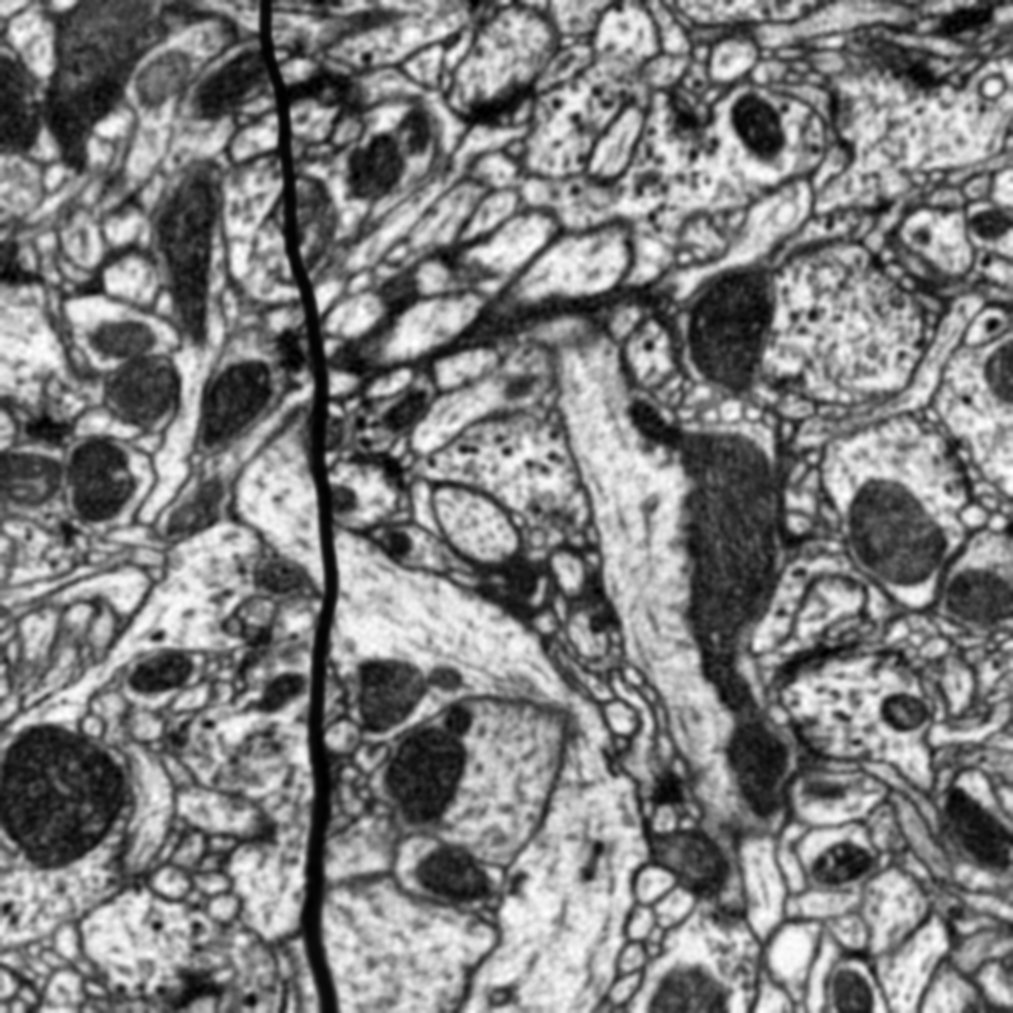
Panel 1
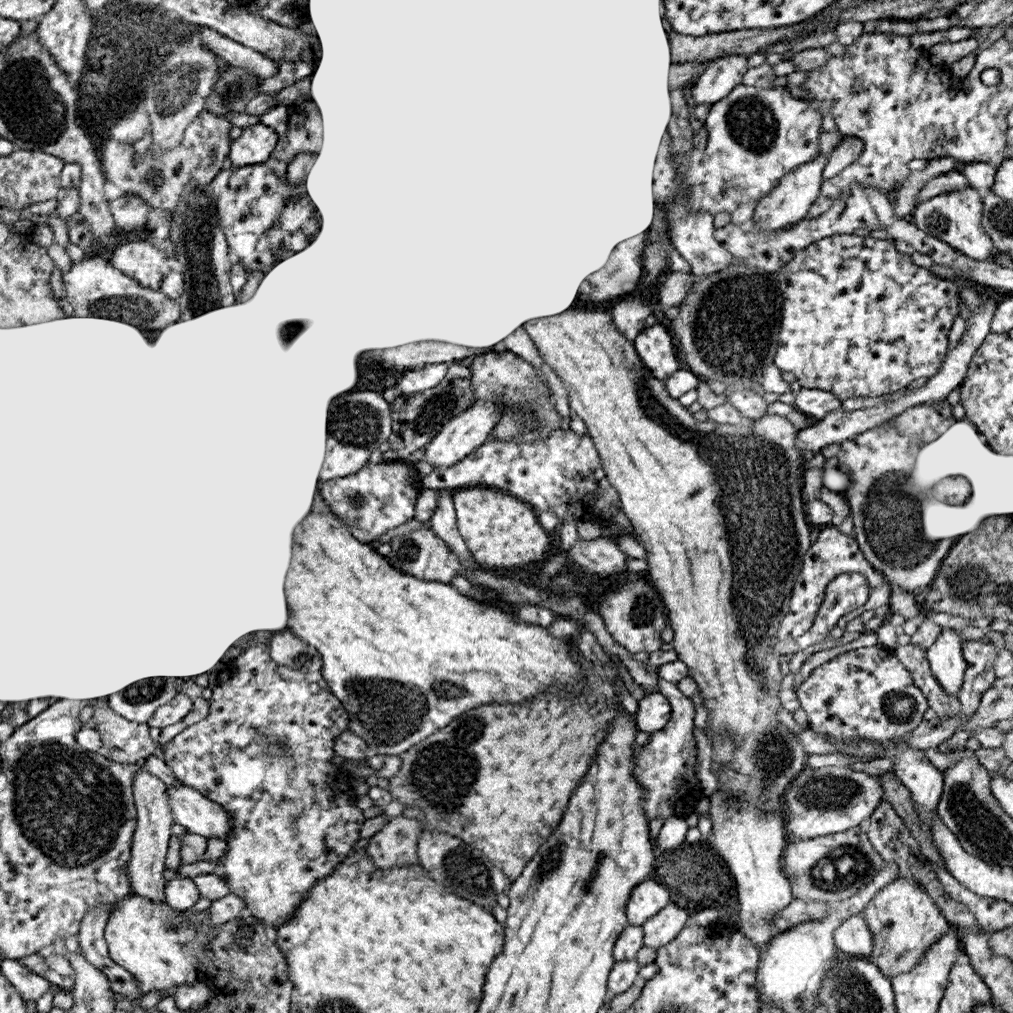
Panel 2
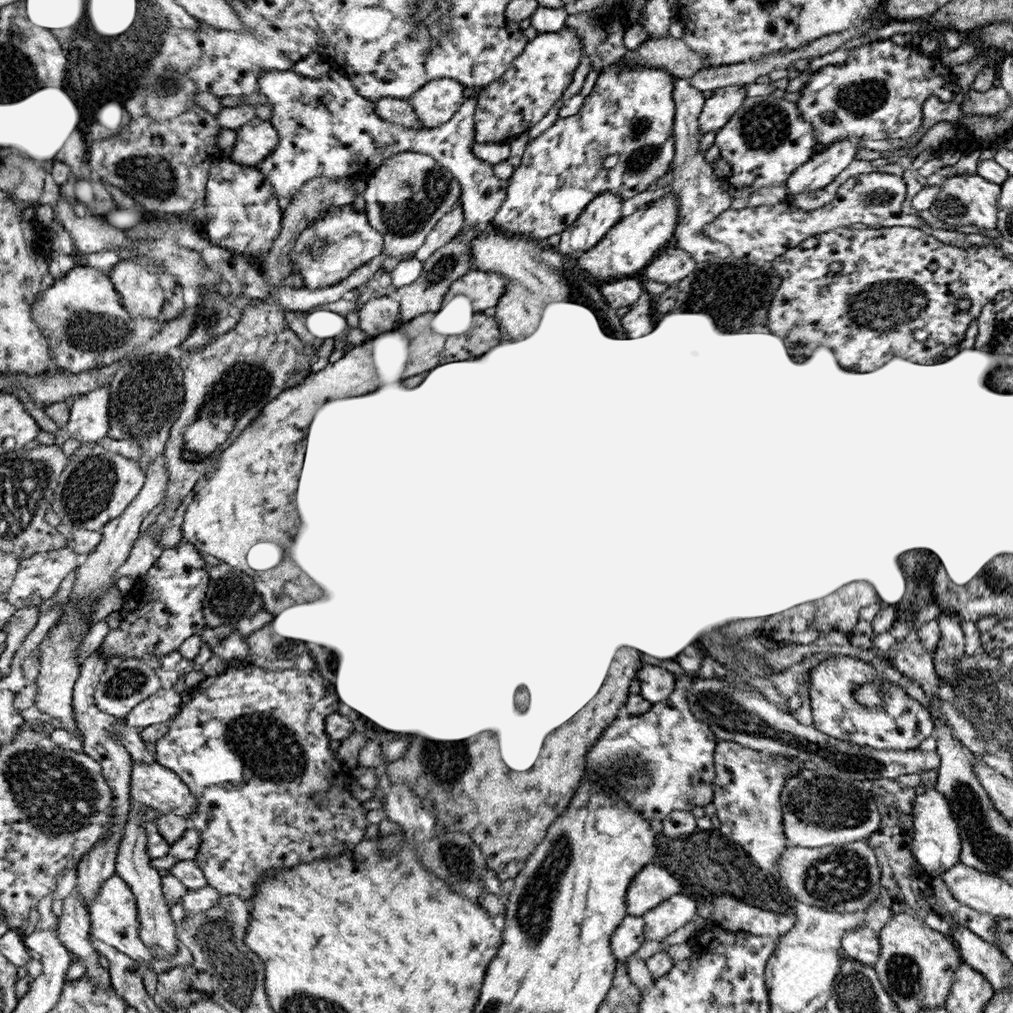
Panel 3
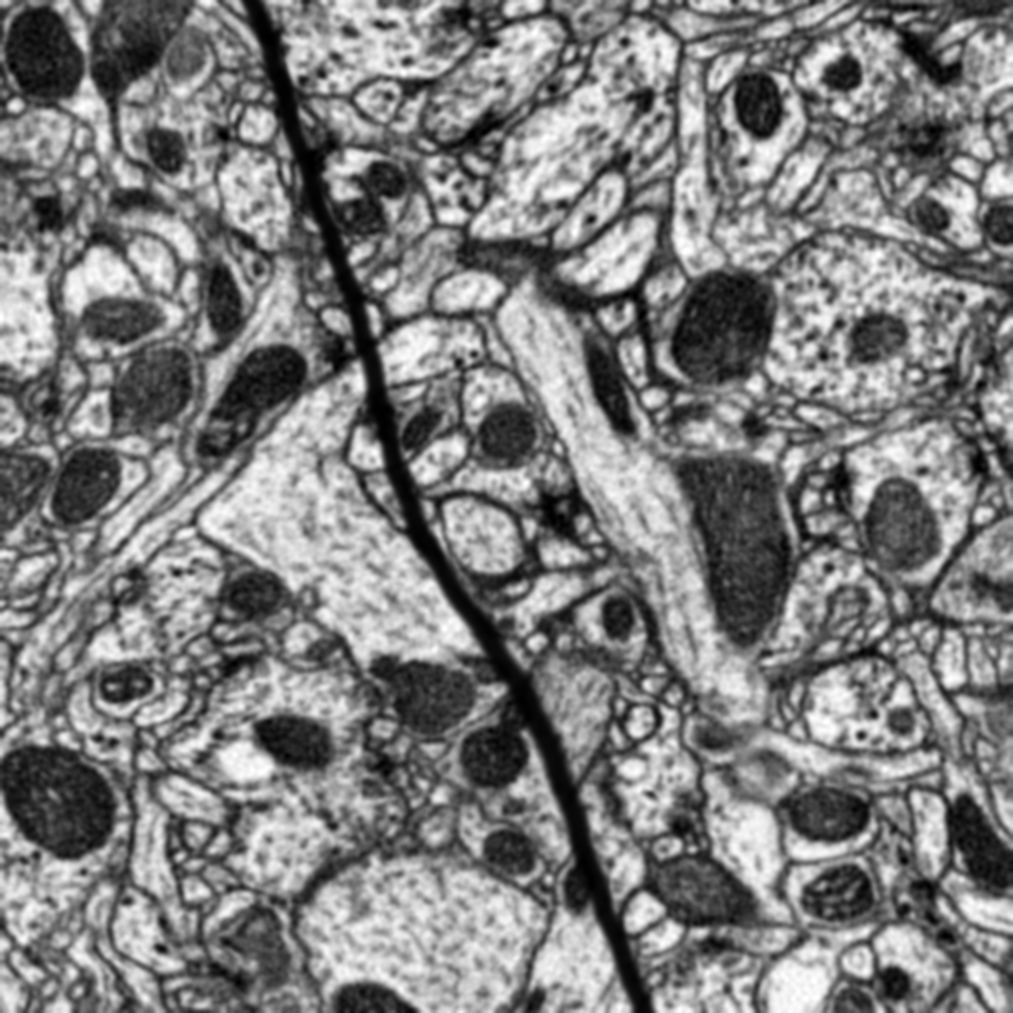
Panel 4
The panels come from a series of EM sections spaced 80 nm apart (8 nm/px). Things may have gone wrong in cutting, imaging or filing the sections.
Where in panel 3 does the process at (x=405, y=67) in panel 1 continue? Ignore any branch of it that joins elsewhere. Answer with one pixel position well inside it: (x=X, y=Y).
(x=438, y=103)

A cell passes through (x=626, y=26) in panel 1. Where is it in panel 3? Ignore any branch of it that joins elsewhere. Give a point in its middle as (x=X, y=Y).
(x=620, y=141)

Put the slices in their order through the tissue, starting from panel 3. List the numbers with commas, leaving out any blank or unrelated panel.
3, 4, 2, 1

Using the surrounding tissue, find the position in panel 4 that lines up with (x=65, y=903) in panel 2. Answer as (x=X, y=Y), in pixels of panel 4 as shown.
(x=64, y=897)

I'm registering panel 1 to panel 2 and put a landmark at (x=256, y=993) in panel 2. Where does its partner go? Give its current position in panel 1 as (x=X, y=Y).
(x=248, y=994)

